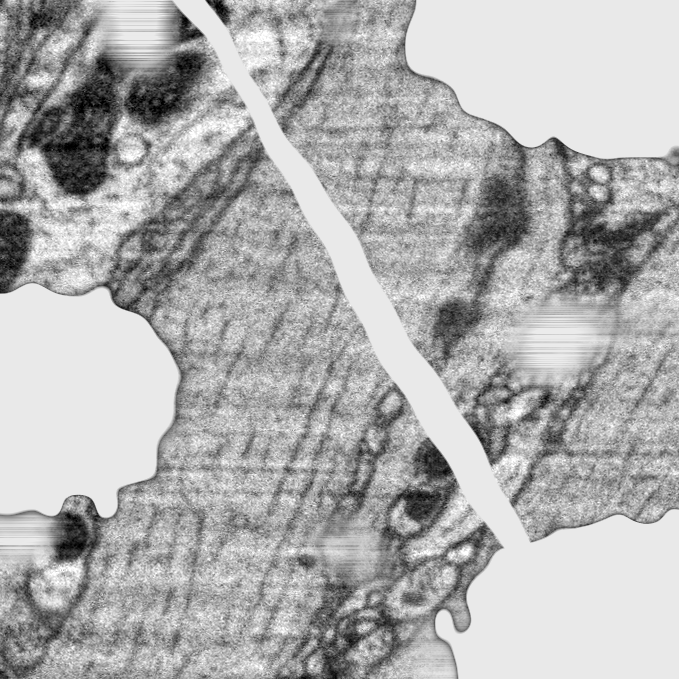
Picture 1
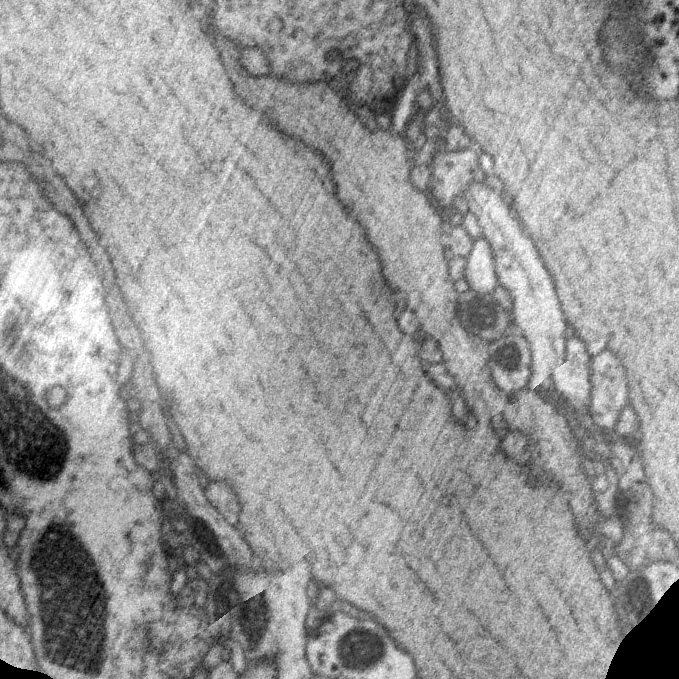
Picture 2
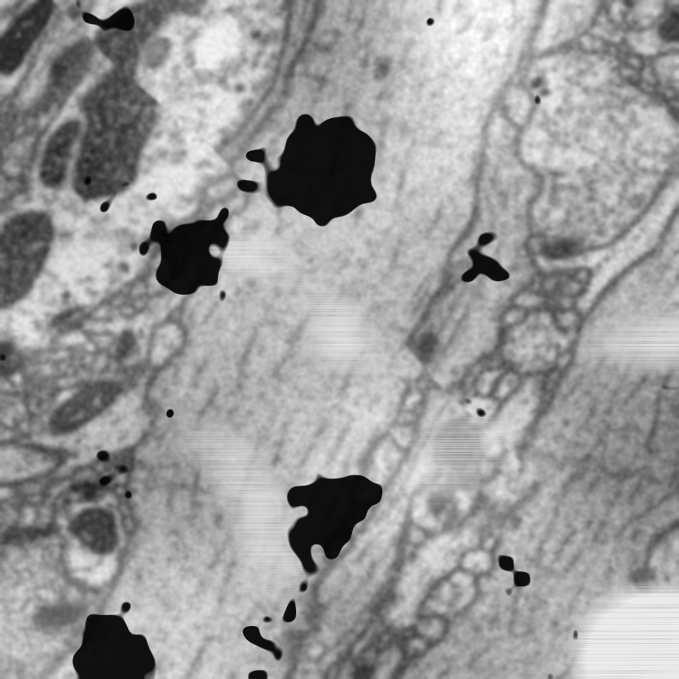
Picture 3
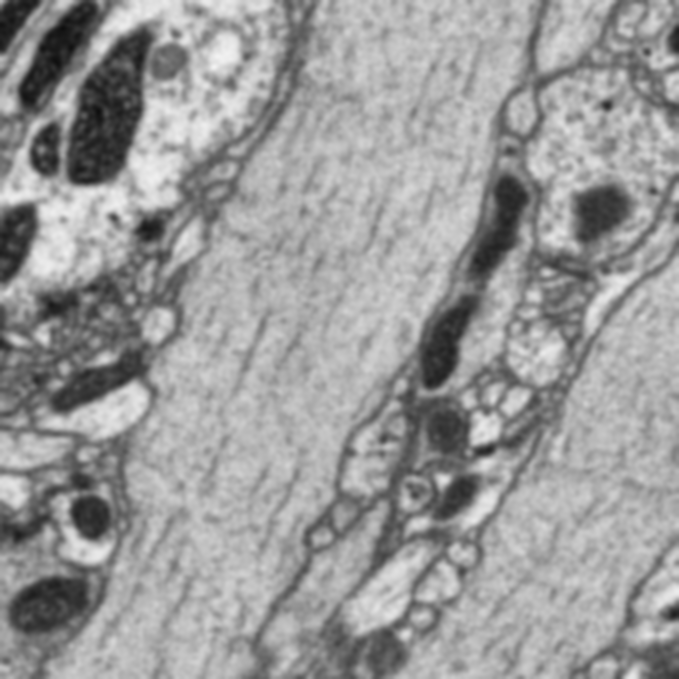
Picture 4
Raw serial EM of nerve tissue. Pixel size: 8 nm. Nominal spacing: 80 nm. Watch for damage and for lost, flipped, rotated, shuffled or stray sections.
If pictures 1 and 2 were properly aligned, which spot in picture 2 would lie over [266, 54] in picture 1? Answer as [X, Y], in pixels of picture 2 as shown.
[50, 258]

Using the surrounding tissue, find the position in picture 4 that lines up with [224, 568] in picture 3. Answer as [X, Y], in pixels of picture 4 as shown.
[213, 557]

